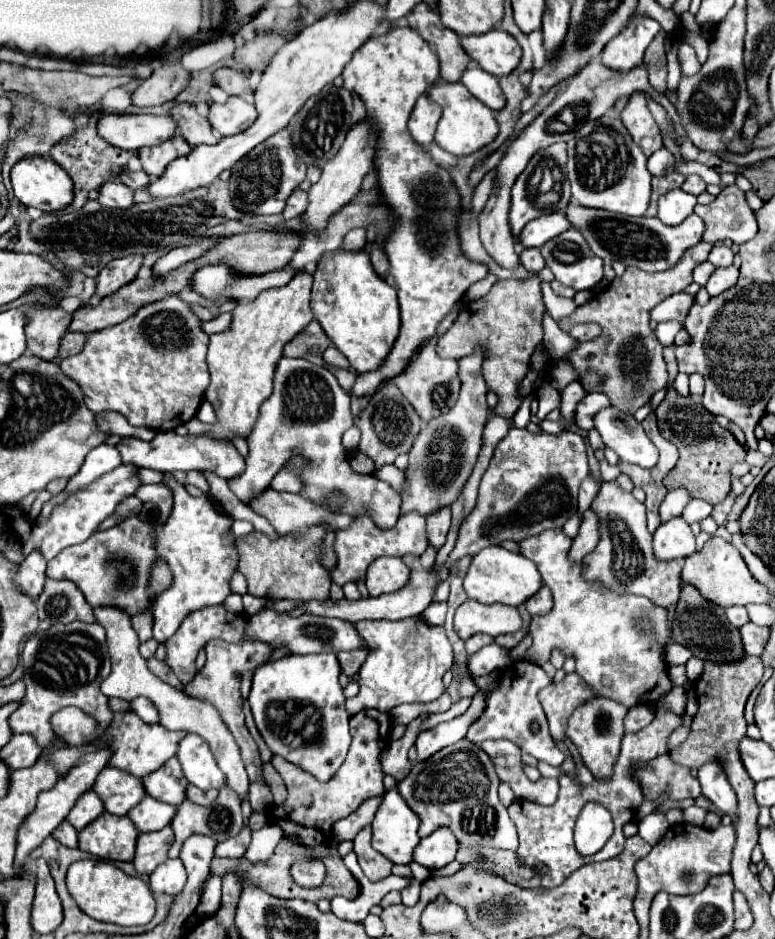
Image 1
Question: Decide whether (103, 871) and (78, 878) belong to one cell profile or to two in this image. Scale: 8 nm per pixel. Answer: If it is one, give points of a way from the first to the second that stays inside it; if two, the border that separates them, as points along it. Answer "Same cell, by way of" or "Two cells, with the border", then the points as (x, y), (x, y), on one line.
Same cell, by way of (91, 884), (74, 884)

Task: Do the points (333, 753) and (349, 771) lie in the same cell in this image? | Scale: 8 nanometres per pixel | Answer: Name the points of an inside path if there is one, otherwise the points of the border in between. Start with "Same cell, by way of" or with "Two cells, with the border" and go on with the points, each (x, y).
Two cells, with the border (322, 782), (329, 782), (330, 778), (334, 777), (338, 768), (344, 763), (353, 740), (353, 735), (350, 731)

